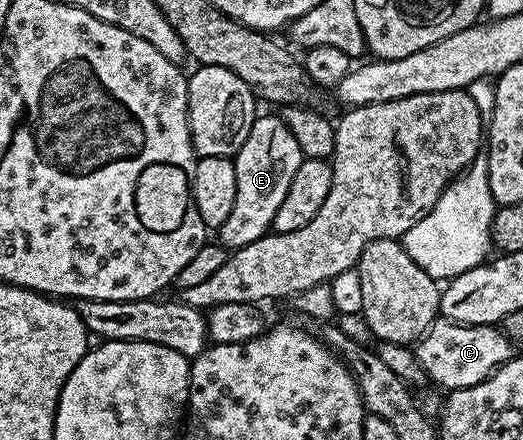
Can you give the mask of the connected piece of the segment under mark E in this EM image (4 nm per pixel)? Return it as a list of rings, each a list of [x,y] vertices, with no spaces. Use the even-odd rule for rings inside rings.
[[[260,114],[249,129],[249,137],[245,137],[245,145],[241,145],[233,158],[237,173],[237,201],[233,201],[229,217],[225,217],[225,225],[217,229],[218,242],[228,249],[249,245],[272,230],[277,209],[281,209],[281,201],[285,201],[293,185],[293,176],[305,156],[301,153],[301,145],[297,145],[293,133],[278,114]]]

